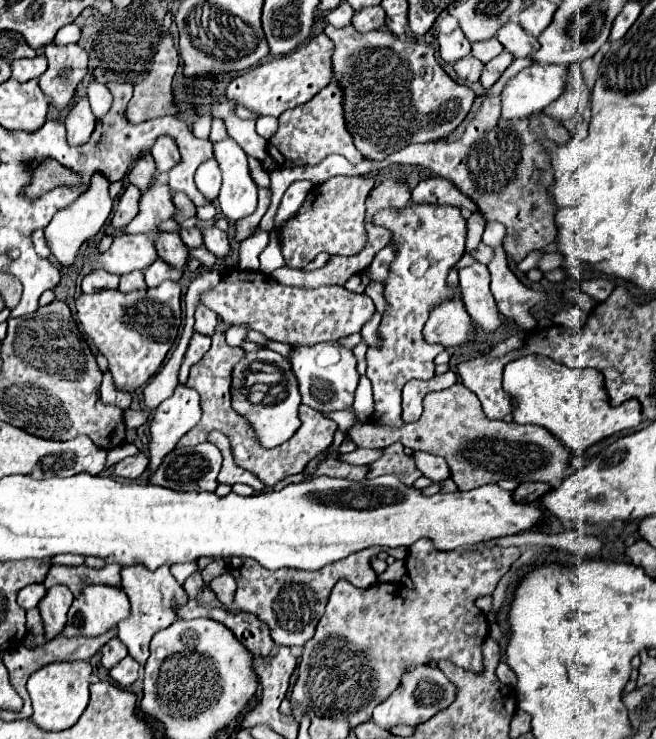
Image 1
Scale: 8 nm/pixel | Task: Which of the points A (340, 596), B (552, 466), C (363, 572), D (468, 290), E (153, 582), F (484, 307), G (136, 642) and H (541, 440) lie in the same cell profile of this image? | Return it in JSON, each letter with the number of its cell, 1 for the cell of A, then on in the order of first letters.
{"A":1,"B":2,"C":3,"D":4,"E":5,"F":4,"G":5,"H":2}

